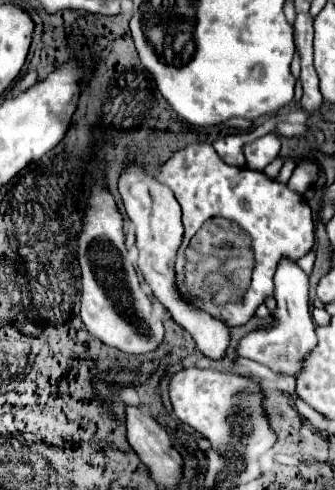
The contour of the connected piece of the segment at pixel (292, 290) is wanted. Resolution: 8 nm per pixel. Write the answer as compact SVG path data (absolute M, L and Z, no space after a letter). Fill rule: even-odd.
M283 261L275 273L275 301L277 309L273 313L275 325L263 331L251 331L239 343L239 355L251 361L257 361L269 367L273 373L287 373L297 377L303 367L303 359L313 351L317 345L313 317L309 313L309 279L293 261Z

